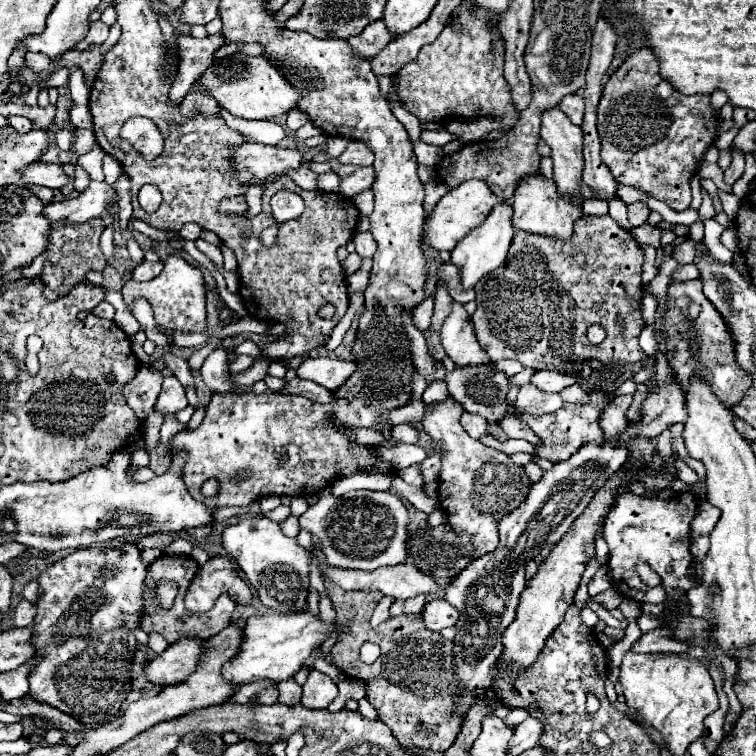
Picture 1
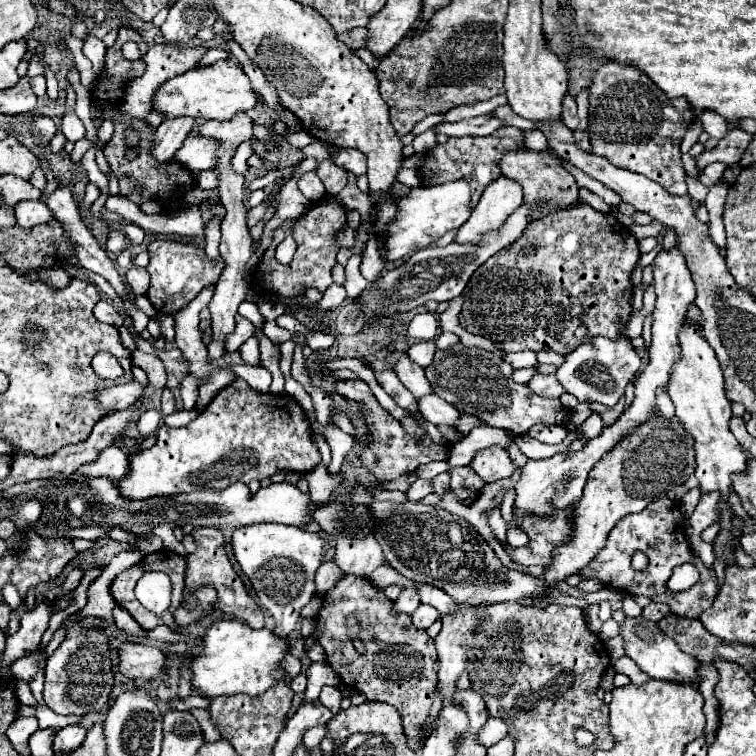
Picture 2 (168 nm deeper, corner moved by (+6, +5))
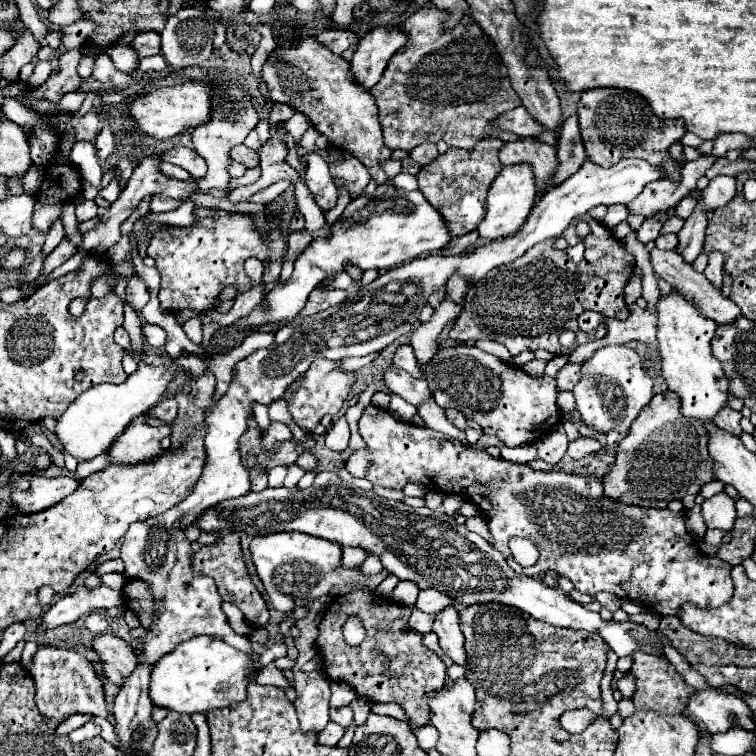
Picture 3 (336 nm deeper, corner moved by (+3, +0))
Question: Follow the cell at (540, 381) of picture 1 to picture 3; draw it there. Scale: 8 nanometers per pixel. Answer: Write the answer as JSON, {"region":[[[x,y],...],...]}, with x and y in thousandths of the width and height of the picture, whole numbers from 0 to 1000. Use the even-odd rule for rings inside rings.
{"region":[[[800,458],[769,484],[769,505],[758,513],[758,524],[771,561],[790,574],[816,569],[827,577],[848,540],[853,540],[864,526],[864,500],[851,489],[848,471],[840,463],[827,458]]]}

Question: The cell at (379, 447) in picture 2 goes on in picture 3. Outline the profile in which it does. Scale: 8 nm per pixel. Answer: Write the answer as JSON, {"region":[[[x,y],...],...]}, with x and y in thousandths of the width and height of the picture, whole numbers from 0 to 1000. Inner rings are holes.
{"region":[[[488,534],[475,556],[475,571],[485,590],[464,601],[456,619],[472,630],[485,632],[493,640],[512,643],[520,648],[533,648],[536,640],[557,640],[565,648],[586,651],[586,653],[610,653],[623,667],[628,667],[644,685],[649,685],[649,706],[655,712],[655,728],[660,728],[671,746],[689,757],[692,762],[710,765],[716,757],[731,754],[742,762],[753,765],[758,775],[779,788],[790,783],[808,783],[819,791],[840,794],[853,804],[866,807],[874,815],[893,815],[903,796],[917,796],[925,804],[946,804],[967,794],[970,788],[970,767],[967,767],[967,746],[951,738],[933,735],[922,728],[922,720],[906,698],[906,669],[903,664],[888,664],[882,672],[848,672],[829,669],[803,656],[792,656],[795,632],[787,627],[766,630],[750,627],[745,622],[702,622],[694,614],[679,614],[663,606],[644,601],[642,595],[618,593],[607,582],[586,579],[581,571],[567,566],[554,566],[549,561],[533,558],[522,553],[517,545]],[[676,709],[689,709],[702,714],[713,728],[713,741],[702,751],[689,751],[671,722]]]}

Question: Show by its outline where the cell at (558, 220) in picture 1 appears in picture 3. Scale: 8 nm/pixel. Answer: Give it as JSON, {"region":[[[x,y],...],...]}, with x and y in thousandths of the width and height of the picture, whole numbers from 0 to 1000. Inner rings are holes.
{"region":[[[687,183],[681,188],[671,188],[660,198],[660,212],[665,220],[676,217],[700,217],[708,228],[710,249],[731,233],[737,225],[737,201],[734,193],[718,190],[708,183]]]}

